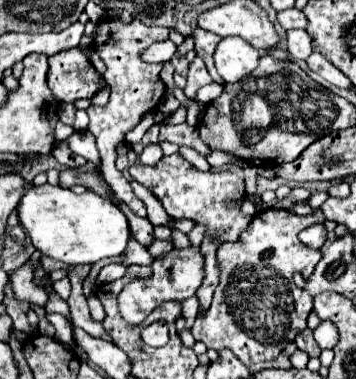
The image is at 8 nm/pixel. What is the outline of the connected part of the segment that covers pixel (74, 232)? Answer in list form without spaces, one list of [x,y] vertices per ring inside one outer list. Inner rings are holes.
[[[34,186],[24,194],[18,216],[36,250],[70,266],[96,264],[102,258],[118,256],[130,240],[130,226],[124,212],[94,192],[74,194],[60,186]]]

